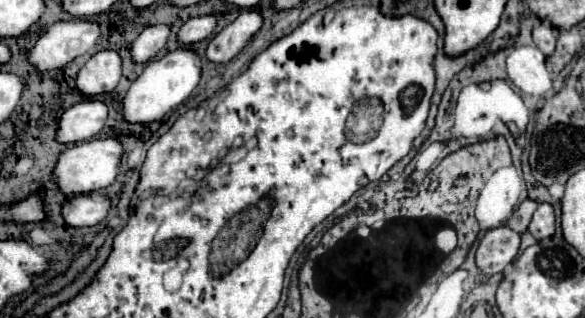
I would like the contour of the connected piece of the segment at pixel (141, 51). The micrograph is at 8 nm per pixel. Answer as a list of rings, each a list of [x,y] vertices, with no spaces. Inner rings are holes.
[[[151,25],[143,29],[143,33],[131,45],[133,61],[135,63],[151,61],[161,49],[167,47],[169,37],[171,37],[171,25]]]

